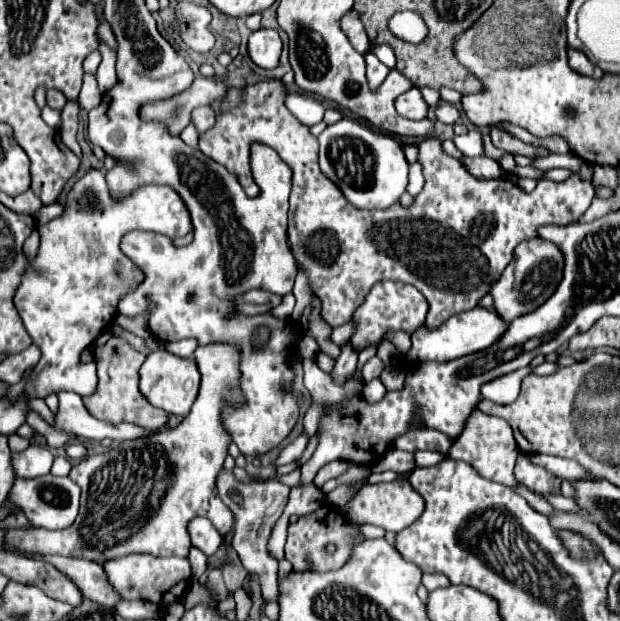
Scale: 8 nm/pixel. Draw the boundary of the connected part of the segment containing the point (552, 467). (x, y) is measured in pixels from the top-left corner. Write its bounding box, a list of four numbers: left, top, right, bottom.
[530,454,590,478]

